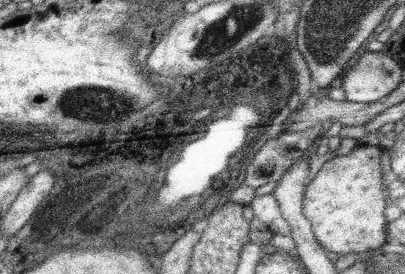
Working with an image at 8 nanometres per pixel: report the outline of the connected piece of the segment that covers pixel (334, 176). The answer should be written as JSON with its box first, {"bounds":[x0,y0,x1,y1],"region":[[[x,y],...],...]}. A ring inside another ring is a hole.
{"bounds":[302,145,388,257],"region":[[[358,145],[348,155],[334,156],[324,162],[314,178],[307,184],[302,201],[302,214],[310,222],[314,239],[326,251],[336,253],[338,257],[344,257],[348,253],[362,253],[376,250],[385,245],[387,224],[383,211],[388,204],[385,189],[386,180],[382,180],[379,157],[379,146]]]}

